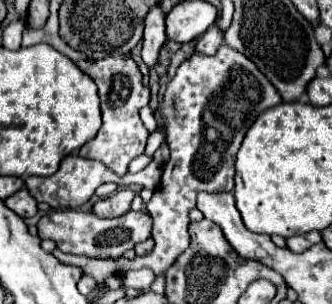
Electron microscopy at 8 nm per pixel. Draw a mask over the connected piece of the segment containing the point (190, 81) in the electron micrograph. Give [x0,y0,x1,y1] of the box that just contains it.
[52,44,282,285]

